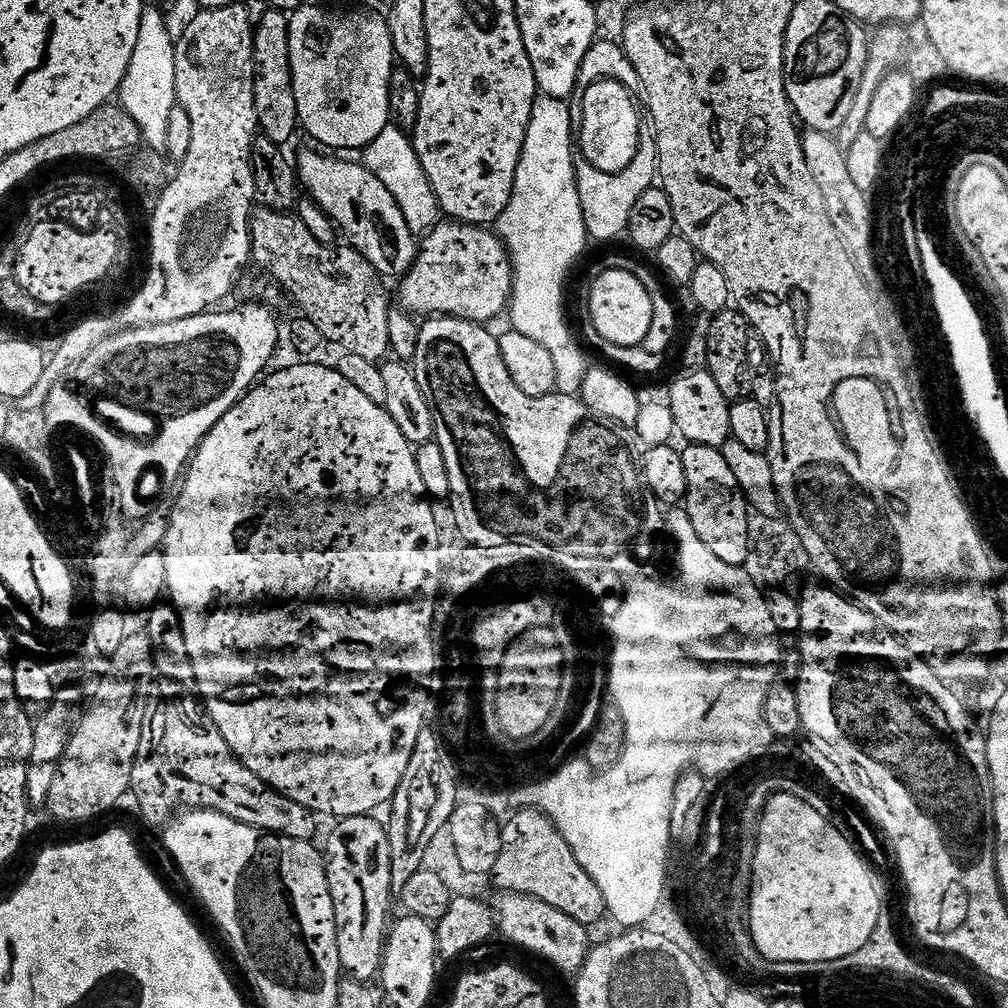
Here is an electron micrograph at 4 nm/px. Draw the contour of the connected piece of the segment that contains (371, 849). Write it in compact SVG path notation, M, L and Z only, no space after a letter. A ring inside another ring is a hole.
M375 815L346 816L328 836L326 867L330 898L334 898L334 914L338 930L338 958L340 967L351 979L372 982L377 979L380 965L384 963L384 946L390 932L388 907L394 901L391 890L391 858L388 830L383 823L375 820Z

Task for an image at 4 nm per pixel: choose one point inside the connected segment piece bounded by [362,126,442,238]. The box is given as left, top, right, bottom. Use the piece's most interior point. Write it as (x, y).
(392, 159)

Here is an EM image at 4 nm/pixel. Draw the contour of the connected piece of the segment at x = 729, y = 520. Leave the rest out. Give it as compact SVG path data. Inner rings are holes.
M711 443L688 444L685 449L680 452L680 456L687 486L686 511L694 534L698 534L698 538L706 542L710 554L716 554L718 558L722 558L722 562L744 566L749 553L747 538L749 505L734 472L730 470L721 449Z

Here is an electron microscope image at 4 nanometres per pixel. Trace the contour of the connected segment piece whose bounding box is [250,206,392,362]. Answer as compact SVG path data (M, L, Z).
M263 206L252 213L250 225L252 235L252 260L260 268L265 268L271 278L287 295L296 299L299 310L310 322L314 322L323 334L325 341L336 343L340 350L353 352L359 357L375 362L389 359L392 351L390 342L389 319L387 317L390 301L384 293L385 281L376 270L375 263L359 250L349 251L348 273L344 273L344 260L335 256L329 245L324 244L304 225L299 215L287 212L276 212Z

